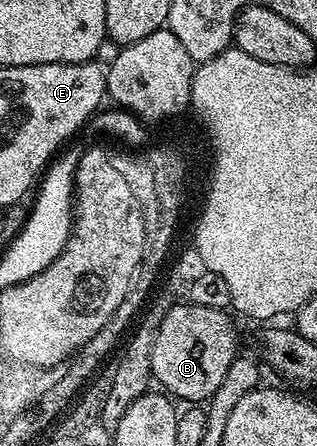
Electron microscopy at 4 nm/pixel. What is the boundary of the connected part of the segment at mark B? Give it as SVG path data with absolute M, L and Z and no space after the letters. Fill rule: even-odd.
M181 301L176 306L165 312L160 326L156 327L156 335L153 338L153 352L150 354L151 377L156 382L160 381L165 391L173 399L181 398L184 404L204 404L211 398L214 392L218 392L218 384L226 380L226 371L235 360L238 347L236 347L236 330L228 319L228 310L218 308L202 308L195 306L193 302Z

